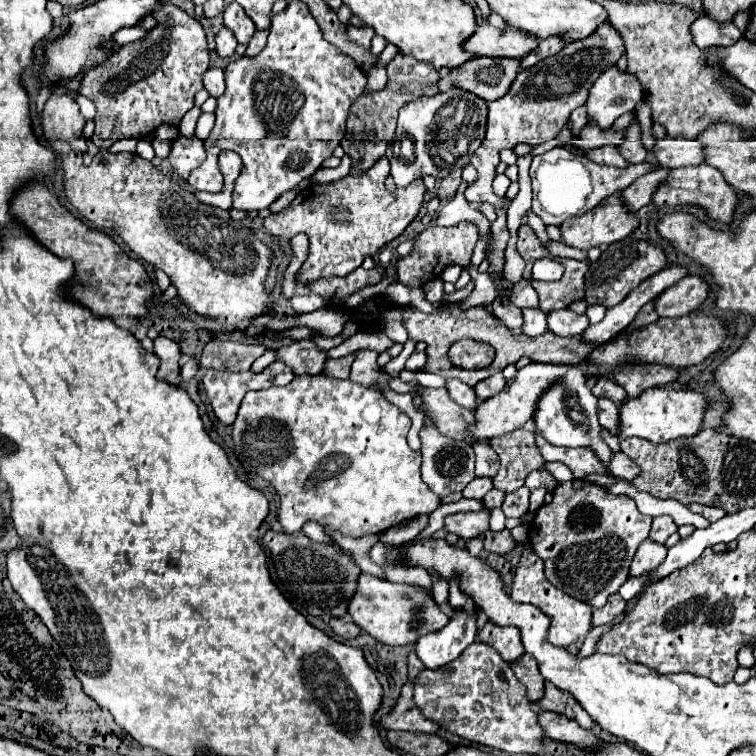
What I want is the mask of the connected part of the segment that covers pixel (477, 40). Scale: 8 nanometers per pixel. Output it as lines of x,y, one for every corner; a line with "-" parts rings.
478,26
470,40
462,44
462,48
474,56
508,56
508,58
522,58
524,54
532,52
536,48
536,38
506,26
504,30
498,30
494,26

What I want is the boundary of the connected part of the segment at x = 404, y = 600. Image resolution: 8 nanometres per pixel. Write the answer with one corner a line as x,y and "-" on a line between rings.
366,572
358,576
358,592
354,592
354,600
350,600
348,616
370,636
388,646
414,644
420,636
436,632
438,628
448,624
448,616
440,612
428,590
416,584
398,584
376,578

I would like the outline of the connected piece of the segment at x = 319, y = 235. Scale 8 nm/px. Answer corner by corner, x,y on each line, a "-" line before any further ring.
380,158
368,172
348,174
342,180
330,184
310,184
296,200
282,212
264,218
264,228
278,238
292,238
294,234
306,234
310,238
310,254
298,270
298,284
310,284
320,278
346,276
358,268
364,256
374,256
390,240
400,236
404,228
418,214
426,186
422,180
414,180
402,190
388,192
384,180
388,178
388,158

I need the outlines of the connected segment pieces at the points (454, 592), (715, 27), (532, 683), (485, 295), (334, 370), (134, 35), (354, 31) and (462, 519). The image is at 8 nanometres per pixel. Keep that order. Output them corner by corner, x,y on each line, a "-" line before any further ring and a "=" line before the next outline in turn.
452,578
450,580
450,598
448,598
450,606
452,608
464,608
468,602
466,602
466,594
462,594
460,590
460,578
=
700,16
692,26
690,26
694,44
698,48
708,48
708,46
730,46
734,44
742,32
734,26
734,24
726,24
724,28
714,22
712,18
708,20
708,16
=
524,654
522,658
514,660
512,664
512,672
518,676
518,680
526,686
526,696
530,702
536,702
542,698
542,688
544,688
544,680
542,674
538,672
538,664
534,664
534,658
530,654
=
470,265
467,266
470,271
471,279
474,281
475,288
472,293
460,300
460,306
463,310
472,306
489,306
499,294
486,273
481,273
477,268
472,268
=
348,354
344,358
338,360
326,360
326,370
322,372
328,378
338,378
338,380
346,380
350,374
350,366
352,366
354,354
=
132,26
132,28
120,28
118,32
114,32
114,44
116,46
124,46
128,42
134,42
134,40
140,40
144,38
146,32
138,26
=
348,26
346,34
350,36
350,40
358,42
362,48
370,48
370,40
374,36
374,30
370,26
364,26
364,28
356,28
356,26
=
480,510
480,512
456,512
456,514
450,514
444,520
444,528
446,528
446,532
458,534
462,540
480,536
482,532
488,530
488,512

